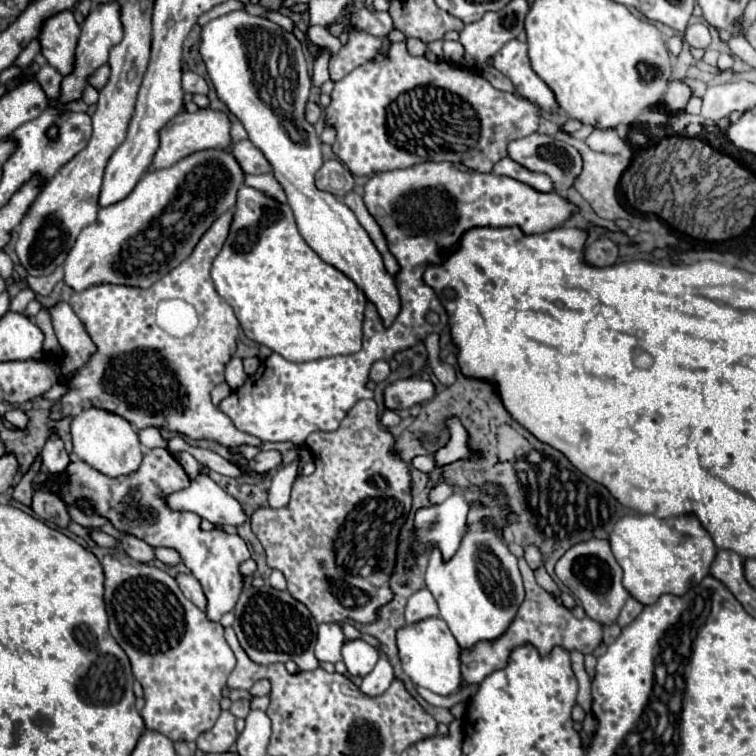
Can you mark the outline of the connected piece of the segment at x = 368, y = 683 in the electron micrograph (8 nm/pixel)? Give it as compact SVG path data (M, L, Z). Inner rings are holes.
M382 656L378 660L378 664L374 666L374 670L368 676L364 676L360 690L368 696L380 696L390 686L392 680L394 680L394 668L392 668L390 660Z

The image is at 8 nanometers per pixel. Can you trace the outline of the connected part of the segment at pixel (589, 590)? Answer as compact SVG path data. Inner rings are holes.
M582 540L582 544L574 544L574 548L568 548L556 562L554 572L572 590L574 598L580 600L592 620L598 620L604 626L616 622L618 612L628 600L628 592L622 586L622 568L612 556L608 540Z

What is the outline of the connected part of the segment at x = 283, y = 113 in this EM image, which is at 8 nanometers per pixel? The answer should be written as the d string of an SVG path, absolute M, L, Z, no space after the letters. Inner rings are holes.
M236 10L202 26L198 50L216 88L216 96L242 122L248 140L270 162L272 174L286 192L298 232L306 244L324 262L354 280L354 284L378 308L384 324L390 326L400 312L400 296L394 278L386 272L380 252L354 212L334 194L318 190L314 184L314 176L324 160L322 142L314 126L304 118L304 106L312 84L300 40L268 18Z

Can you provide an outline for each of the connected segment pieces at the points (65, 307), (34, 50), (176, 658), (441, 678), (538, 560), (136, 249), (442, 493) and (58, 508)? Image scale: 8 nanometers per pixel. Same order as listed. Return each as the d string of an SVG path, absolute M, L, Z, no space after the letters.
M58 302L54 306L48 306L46 310L50 314L56 338L64 352L62 366L60 366L64 372L62 378L68 378L74 370L78 370L90 358L90 354L96 348L68 302Z
M32 40L24 50L22 50L22 54L18 56L18 60L16 60L16 66L20 66L20 68L26 68L34 58L36 58L36 54L40 54L40 44L38 44L38 40Z
M108 554L102 560L102 568L106 576L104 600L110 618L110 632L128 654L134 678L144 688L146 706L140 714L146 722L146 728L162 732L174 742L194 742L202 732L210 730L220 716L222 688L236 666L234 652L224 640L224 628L216 622L210 622L206 614L182 594L176 580L156 566Z
M426 618L422 622L398 630L398 650L402 670L416 686L424 686L440 696L456 694L462 688L460 674L460 646L442 618Z
M526 546L526 554L524 554L524 560L528 562L528 566L532 570L536 570L540 564L542 564L542 556L540 556L540 550L536 546Z
M214 148L194 152L170 168L146 172L136 188L124 200L98 210L98 218L94 224L86 226L74 248L70 250L68 258L64 260L64 284L70 286L74 292L86 290L94 284L126 284L126 286L140 286L148 288L158 282L164 274L184 262L194 246L198 244L200 236L210 228L210 224L226 210L230 210L236 202L236 192L244 184L244 172L234 160L232 154Z
M440 482L436 488L432 488L432 492L430 492L430 504L440 504L442 500L446 500L450 494L452 494L452 486L450 484L444 484L444 482Z
M34 488L34 496L32 496L32 506L30 508L34 510L34 514L40 520L54 522L60 528L66 528L70 524L70 516L66 512L64 502L56 494L52 494L52 492L44 490L44 488Z

